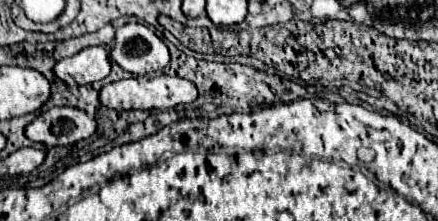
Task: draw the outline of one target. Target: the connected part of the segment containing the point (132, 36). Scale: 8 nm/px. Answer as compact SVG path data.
M130 22L116 28L110 60L140 76L162 70L170 62L170 54L166 44L148 26Z

